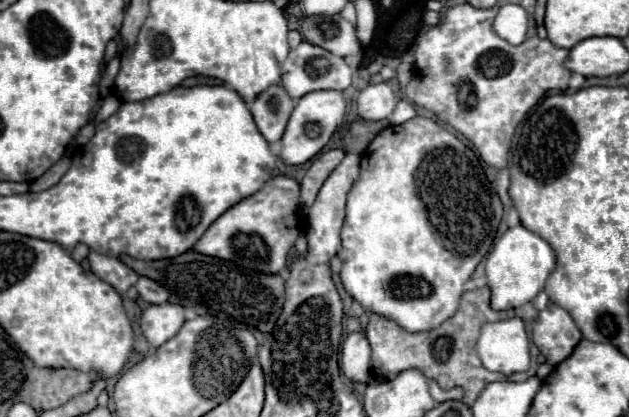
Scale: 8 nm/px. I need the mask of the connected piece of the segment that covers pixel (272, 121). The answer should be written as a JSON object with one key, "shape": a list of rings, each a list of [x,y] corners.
{"shape":[[[280,84],[266,88],[250,102],[254,122],[268,142],[276,142],[282,138],[294,104],[296,102],[286,94],[286,90]]]}

